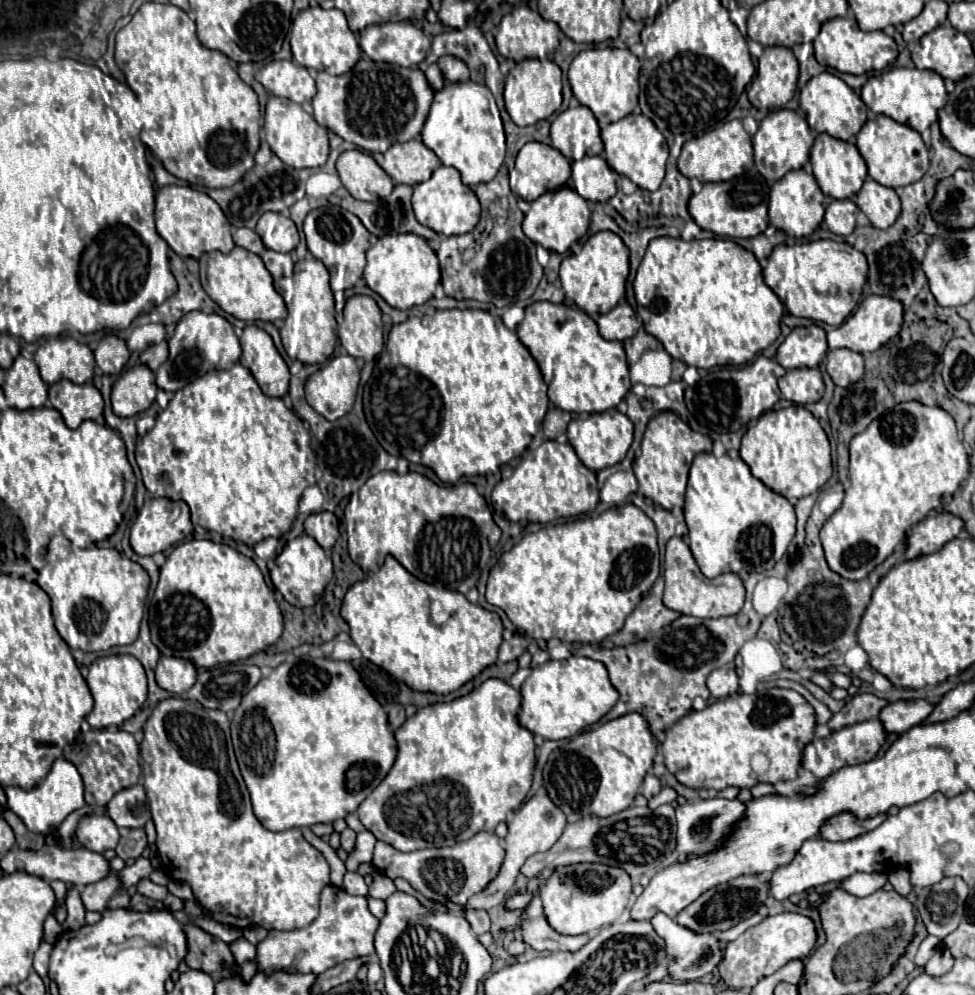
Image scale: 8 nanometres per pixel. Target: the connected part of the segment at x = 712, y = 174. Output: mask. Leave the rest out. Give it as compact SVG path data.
M731 120L721 128L715 128L699 138L693 138L683 144L677 166L683 176L699 178L701 182L723 182L735 176L741 176L753 166L753 146L751 136L745 132L741 120Z

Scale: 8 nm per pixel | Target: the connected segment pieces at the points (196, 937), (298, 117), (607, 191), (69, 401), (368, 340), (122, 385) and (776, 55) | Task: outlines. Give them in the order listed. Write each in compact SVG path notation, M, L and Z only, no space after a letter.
M185 924L183 930L187 936L187 946L189 946L189 950L185 954L185 962L189 968L203 970L207 974L215 974L225 964L231 964L235 960L229 950L229 944L207 934L199 926Z
M269 96L267 108L265 108L265 138L271 146L271 150L287 164L293 168L319 168L327 162L329 156L329 142L327 142L327 128L319 126L311 114L307 114L299 104L279 98L279 96Z
M585 156L571 164L571 186L589 202L607 202L617 192L619 174L603 156Z
M55 382L49 386L49 400L53 408L61 412L69 428L77 428L83 420L97 420L103 414L103 396L89 382Z
M351 296L343 310L347 328L339 328L343 348L357 360L373 360L383 350L381 310L371 296Z
M137 362L133 368L125 370L113 384L113 412L123 418L137 416L155 402L157 390L159 388L155 384L155 374L147 366L141 366Z
M767 46L757 64L757 76L749 88L749 102L755 108L783 108L797 90L799 64L789 48Z

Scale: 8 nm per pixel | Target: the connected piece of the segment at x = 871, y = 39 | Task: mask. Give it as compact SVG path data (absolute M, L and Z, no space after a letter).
M851 16L843 18L833 18L821 26L819 36L813 40L815 44L815 58L823 66L831 66L839 72L849 72L849 74L867 74L867 72L881 72L893 60L897 58L899 50L897 44L891 36L887 36L881 30L875 32L863 32L857 26L857 20Z

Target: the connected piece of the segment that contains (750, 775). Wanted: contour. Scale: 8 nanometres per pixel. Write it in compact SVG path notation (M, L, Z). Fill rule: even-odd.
M769 688L755 694L737 694L737 696L721 698L699 712L693 710L685 714L685 718L681 718L669 730L665 730L661 752L665 756L667 770L683 786L695 790L701 788L725 790L727 786L753 788L759 782L775 784L779 780L795 780L797 770L801 768L801 752L811 742L813 730L815 730L815 710L801 694L787 688ZM755 754L763 754L767 758L765 772L757 772L753 768Z

